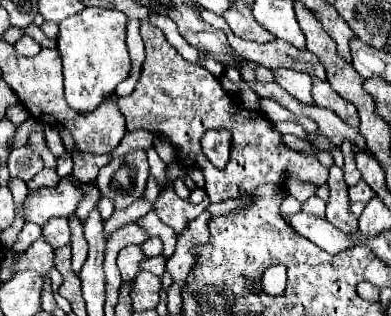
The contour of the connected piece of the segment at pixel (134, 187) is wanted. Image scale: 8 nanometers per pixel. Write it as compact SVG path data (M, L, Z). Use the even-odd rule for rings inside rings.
M144 150L130 152L108 162L98 178L96 186L104 198L114 200L116 196L134 196L140 198L144 194L148 180L148 160Z

